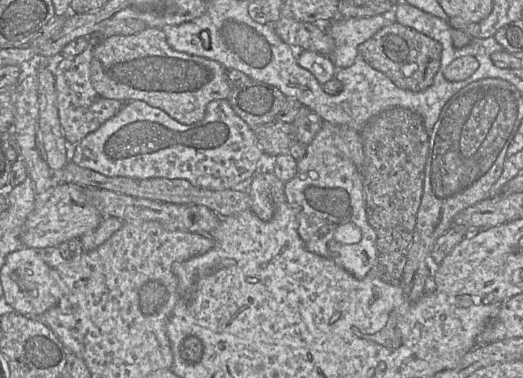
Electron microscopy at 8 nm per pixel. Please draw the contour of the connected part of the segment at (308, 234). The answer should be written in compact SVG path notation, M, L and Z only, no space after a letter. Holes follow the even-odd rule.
M324 121L321 129L316 134L314 139L309 144L307 144L305 156L297 161L296 175L290 181L285 183L285 196L286 196L286 201L292 207L292 209L294 210L296 214L296 217L298 220L298 234L300 238L303 240L303 242L305 243L306 248L317 255L333 260L336 264L343 267L346 271L348 271L354 277L361 279L361 278L364 278L370 271L375 271L375 264L377 261L377 245L376 245L377 236L376 236L375 230L371 227L367 219L361 173L359 169L354 165L354 163L351 160L349 160L335 146L334 140L333 140L333 137L335 135L335 127L336 127L335 125ZM345 224L353 224L359 230L361 234L361 239L355 244L343 244L334 237L335 230L337 229L337 227L341 225L345 225Z

